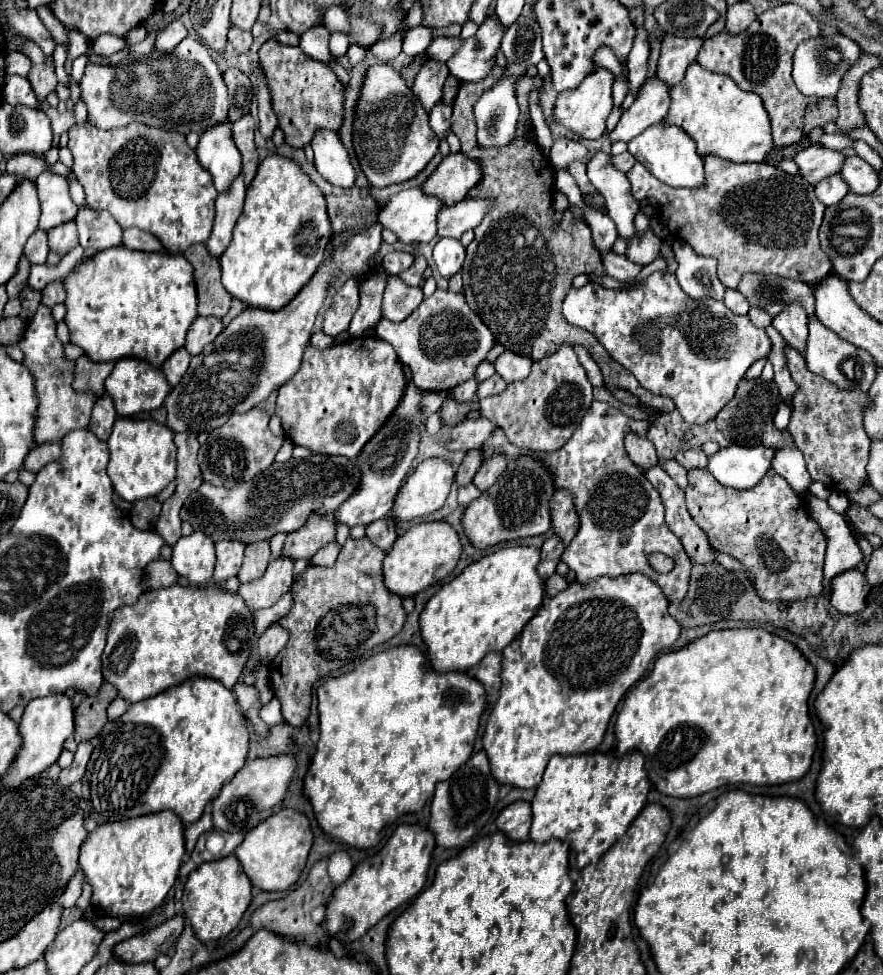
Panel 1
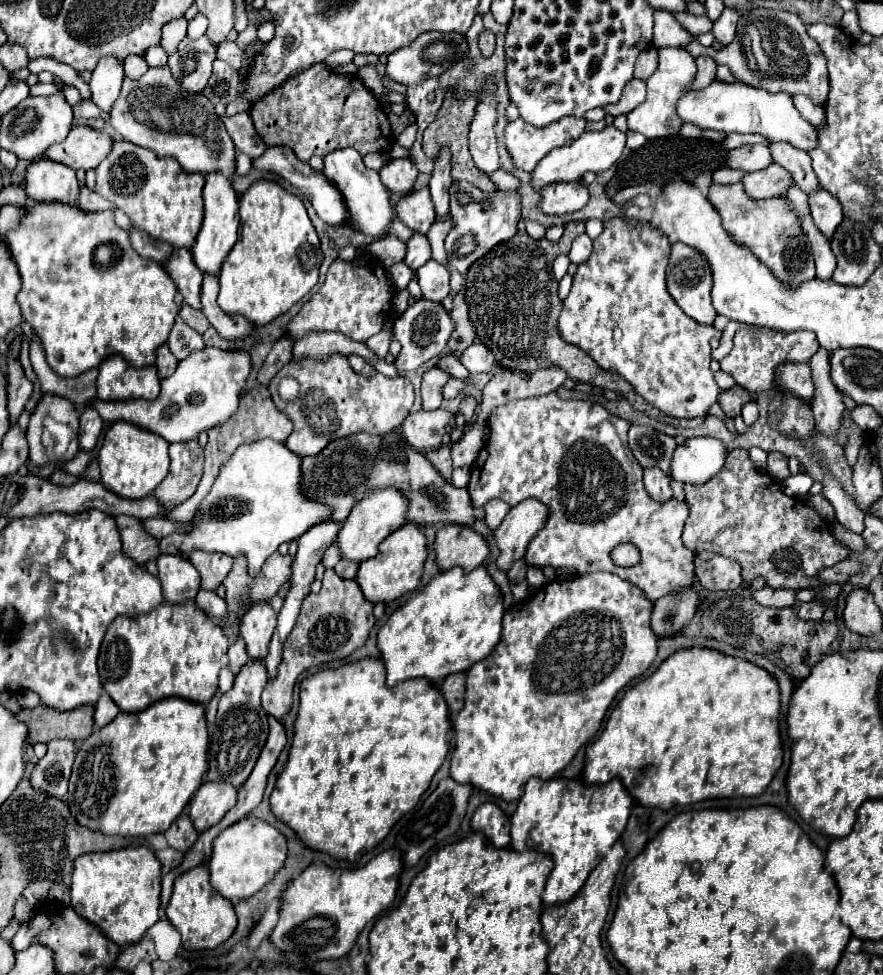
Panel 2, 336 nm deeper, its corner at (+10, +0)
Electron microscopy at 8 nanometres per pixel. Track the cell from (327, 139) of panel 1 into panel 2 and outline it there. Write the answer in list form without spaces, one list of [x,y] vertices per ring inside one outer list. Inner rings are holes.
[[[337,149],[325,157],[325,175],[329,181],[341,191],[345,207],[347,207],[347,219],[345,227],[353,231],[361,231],[367,237],[381,237],[389,231],[389,225],[395,219],[395,213],[391,209],[389,191],[379,181],[379,173],[373,169],[367,169],[363,163],[363,157],[355,149]]]

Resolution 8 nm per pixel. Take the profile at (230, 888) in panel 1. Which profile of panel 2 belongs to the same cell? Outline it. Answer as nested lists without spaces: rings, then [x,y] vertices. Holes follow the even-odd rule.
[[[199,865],[175,877],[173,893],[169,905],[165,909],[169,921],[177,927],[183,939],[183,947],[191,951],[201,949],[215,949],[217,945],[225,943],[237,927],[237,915],[229,899],[223,899],[209,883],[209,869]]]

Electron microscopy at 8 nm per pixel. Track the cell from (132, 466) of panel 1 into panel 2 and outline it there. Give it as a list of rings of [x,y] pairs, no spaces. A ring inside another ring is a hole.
[[[127,421],[113,423],[105,433],[103,445],[97,455],[103,485],[125,499],[143,499],[151,495],[157,489],[157,485],[167,477],[169,471],[167,449],[169,443],[155,433],[149,433],[133,423],[129,425]]]

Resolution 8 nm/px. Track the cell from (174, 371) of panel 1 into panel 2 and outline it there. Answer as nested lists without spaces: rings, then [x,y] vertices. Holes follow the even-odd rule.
[[[161,345],[161,347],[157,349],[157,361],[155,361],[155,367],[157,367],[161,379],[163,379],[163,377],[169,377],[169,375],[175,371],[177,363],[179,363],[179,361],[173,357],[173,353],[169,351],[167,345]]]

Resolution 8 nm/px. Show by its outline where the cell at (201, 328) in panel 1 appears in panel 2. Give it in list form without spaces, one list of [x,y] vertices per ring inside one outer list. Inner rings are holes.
[[[177,321],[169,333],[169,339],[167,339],[167,345],[171,347],[173,355],[181,361],[185,357],[189,357],[193,351],[199,351],[199,349],[205,349],[205,343],[203,343],[203,337],[191,329],[189,325],[185,325],[183,321]]]

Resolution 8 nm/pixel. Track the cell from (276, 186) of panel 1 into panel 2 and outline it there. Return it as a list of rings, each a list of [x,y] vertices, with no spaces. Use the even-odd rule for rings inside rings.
[[[257,181],[243,193],[243,197],[239,199],[239,217],[241,217],[239,241],[231,249],[221,267],[219,273],[221,291],[217,303],[227,315],[243,315],[253,325],[267,325],[275,317],[287,313],[317,285],[319,265],[323,261],[323,253],[319,249],[319,237],[309,221],[303,201],[273,181]]]

